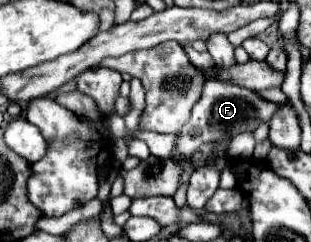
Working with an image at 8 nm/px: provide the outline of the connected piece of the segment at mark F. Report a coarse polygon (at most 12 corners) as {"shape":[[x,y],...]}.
{"shape":[[207,79],[175,139],[183,159],[203,143],[255,131],[277,105]]}

